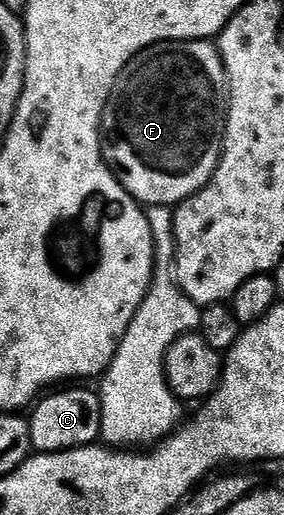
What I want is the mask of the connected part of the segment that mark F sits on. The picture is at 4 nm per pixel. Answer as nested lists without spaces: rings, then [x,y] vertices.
[[[213,41],[200,42],[162,42],[159,46],[150,46],[142,50],[122,69],[122,75],[116,80],[114,91],[106,102],[102,113],[102,156],[110,165],[118,183],[134,197],[143,207],[169,206],[177,207],[178,203],[191,198],[198,190],[203,190],[208,180],[216,172],[218,161],[222,158],[222,137],[226,135],[226,108],[228,105],[228,91],[226,89],[226,69],[222,58],[218,54],[217,45]]]

